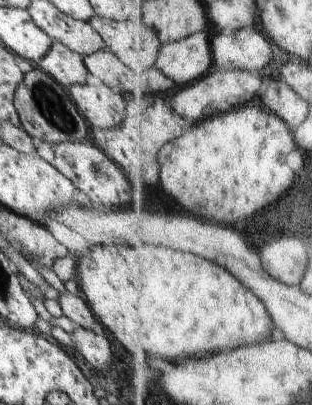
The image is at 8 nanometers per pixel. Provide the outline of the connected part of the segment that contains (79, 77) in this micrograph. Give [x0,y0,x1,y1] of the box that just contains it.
[37,42,88,89]

